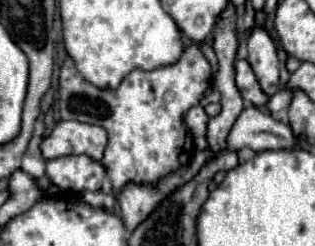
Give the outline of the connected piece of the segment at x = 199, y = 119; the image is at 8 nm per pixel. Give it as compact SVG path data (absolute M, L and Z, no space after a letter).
M193 106L193 108L187 110L185 116L183 116L183 122L185 122L185 126L193 132L199 150L203 150L203 148L207 146L207 142L205 142L205 122L207 122L207 120L209 120L209 116L205 114L203 106Z

